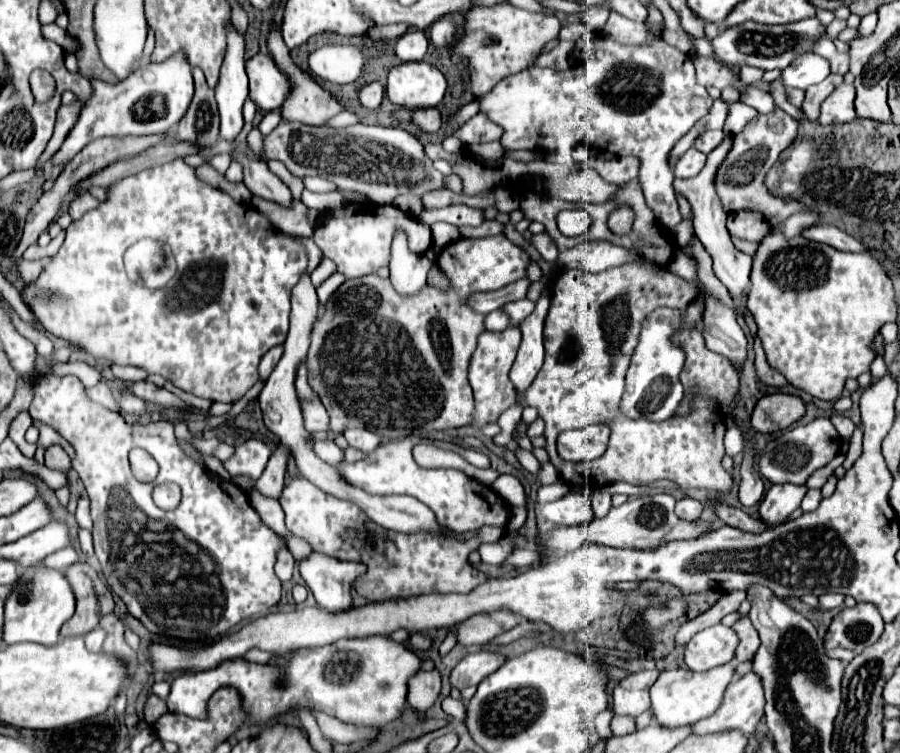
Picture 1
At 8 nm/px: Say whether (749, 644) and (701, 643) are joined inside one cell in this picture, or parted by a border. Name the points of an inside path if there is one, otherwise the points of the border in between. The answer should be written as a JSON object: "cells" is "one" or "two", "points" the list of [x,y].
{"cells":"two","points":[[732,627],[740,639],[739,646],[736,650],[735,662]]}

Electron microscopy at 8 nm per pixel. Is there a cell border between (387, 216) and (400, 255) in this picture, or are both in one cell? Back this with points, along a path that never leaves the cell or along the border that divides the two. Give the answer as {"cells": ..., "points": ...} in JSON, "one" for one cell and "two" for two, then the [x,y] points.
{"cells":"two","points":[[388,266],[390,263],[392,238],[397,231],[404,231],[406,236],[408,236],[408,246],[412,252],[425,254]]}

